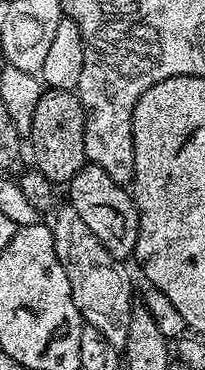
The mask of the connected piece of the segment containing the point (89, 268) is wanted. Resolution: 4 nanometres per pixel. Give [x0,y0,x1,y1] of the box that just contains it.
[49,202,135,351]

